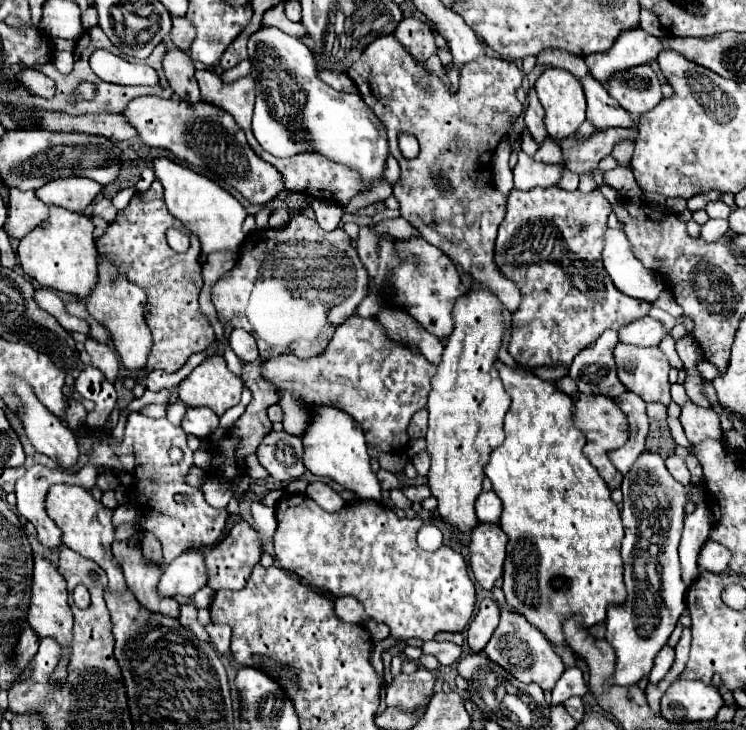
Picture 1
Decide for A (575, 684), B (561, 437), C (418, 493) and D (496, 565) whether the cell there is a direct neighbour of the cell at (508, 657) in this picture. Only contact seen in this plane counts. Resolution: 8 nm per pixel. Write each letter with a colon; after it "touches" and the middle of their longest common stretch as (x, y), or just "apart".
A: touches (558, 679)
B: touches (532, 625)
C: apart
D: apart

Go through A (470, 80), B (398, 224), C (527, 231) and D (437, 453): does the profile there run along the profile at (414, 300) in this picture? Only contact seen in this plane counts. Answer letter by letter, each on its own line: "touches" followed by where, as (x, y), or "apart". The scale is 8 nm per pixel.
A: touches (438, 248)
B: touches (406, 238)
C: apart
D: touches (453, 309)

